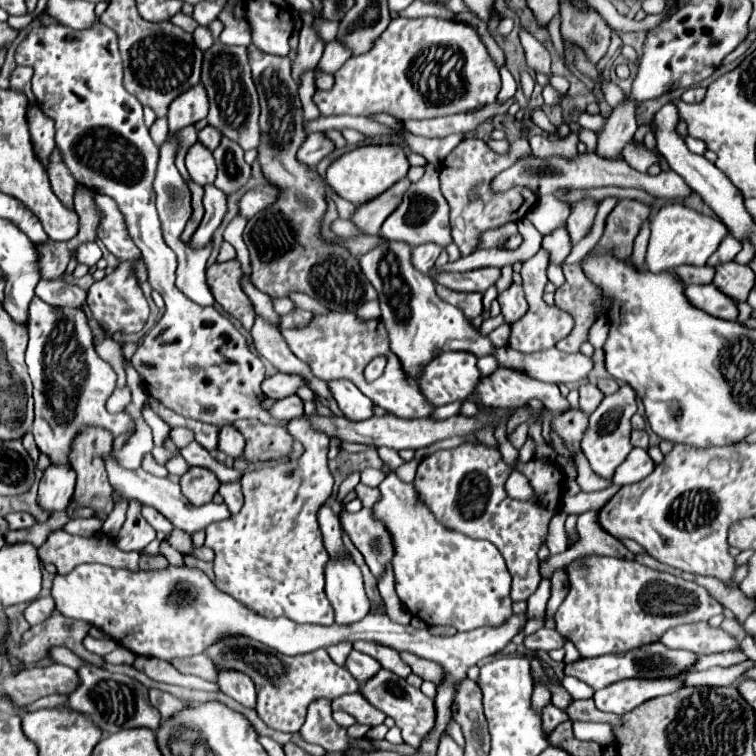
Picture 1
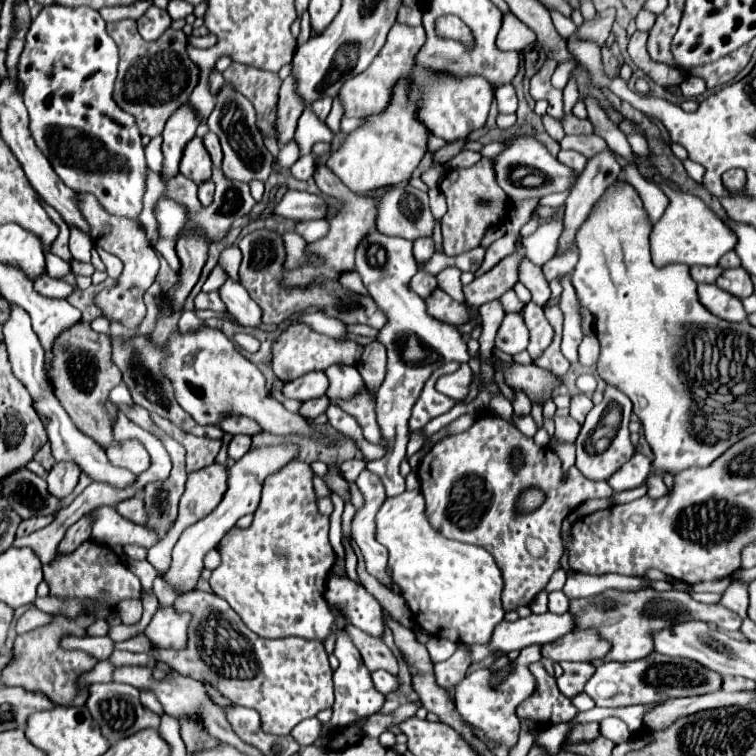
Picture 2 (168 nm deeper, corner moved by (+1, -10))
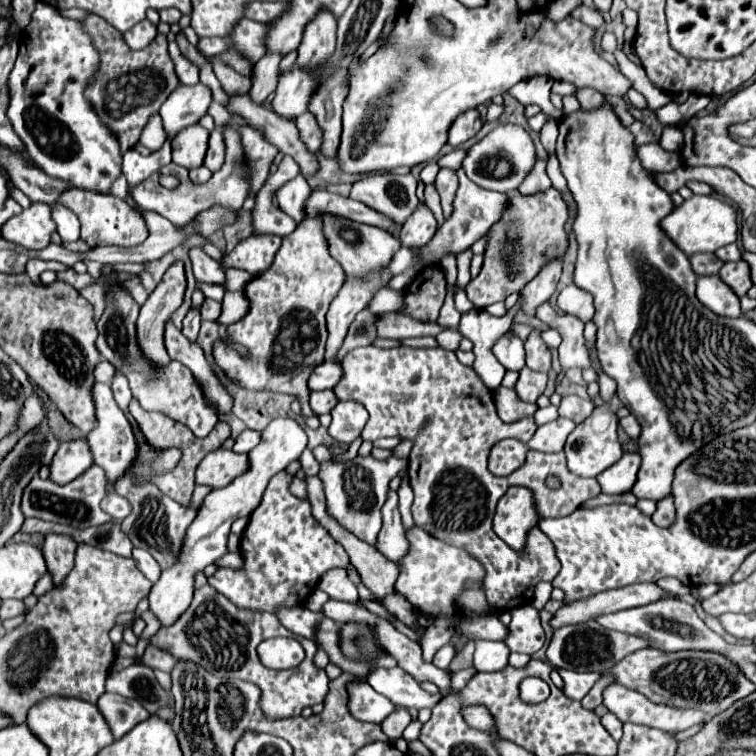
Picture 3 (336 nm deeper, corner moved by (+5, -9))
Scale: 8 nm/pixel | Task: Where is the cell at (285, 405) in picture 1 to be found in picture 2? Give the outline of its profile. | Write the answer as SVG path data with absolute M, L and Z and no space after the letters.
M321 396L321 398L317 398L317 400L307 400L307 402L303 402L301 408L299 408L299 414L301 414L303 418L307 418L307 420L313 420L315 416L323 414L327 406L329 406L327 398Z

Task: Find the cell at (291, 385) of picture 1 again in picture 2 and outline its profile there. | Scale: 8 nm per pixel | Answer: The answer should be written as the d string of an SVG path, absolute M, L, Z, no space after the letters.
M311 372L311 374L305 374L303 378L285 382L281 394L285 398L305 402L305 400L313 400L313 398L323 396L325 390L327 390L327 376L323 372Z

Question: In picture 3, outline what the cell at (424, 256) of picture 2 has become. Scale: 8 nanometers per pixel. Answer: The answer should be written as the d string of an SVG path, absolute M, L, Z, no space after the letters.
M421 201L415 209L415 213L411 213L411 217L403 223L403 229L399 231L399 239L403 247L419 247L425 245L433 233L437 229L437 219L433 215L433 211Z

